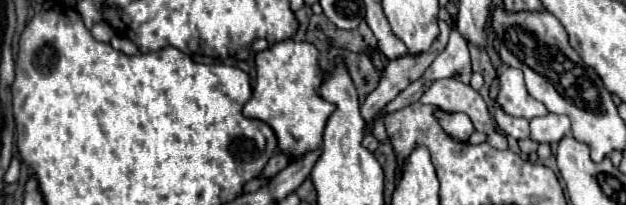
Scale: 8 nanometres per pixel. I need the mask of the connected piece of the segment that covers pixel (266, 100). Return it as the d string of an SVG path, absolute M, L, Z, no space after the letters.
M281 41L257 53L257 85L253 97L245 103L243 115L265 121L277 135L277 149L295 163L309 151L317 151L323 143L323 129L335 105L319 95L323 73L317 65L317 49L307 41Z

